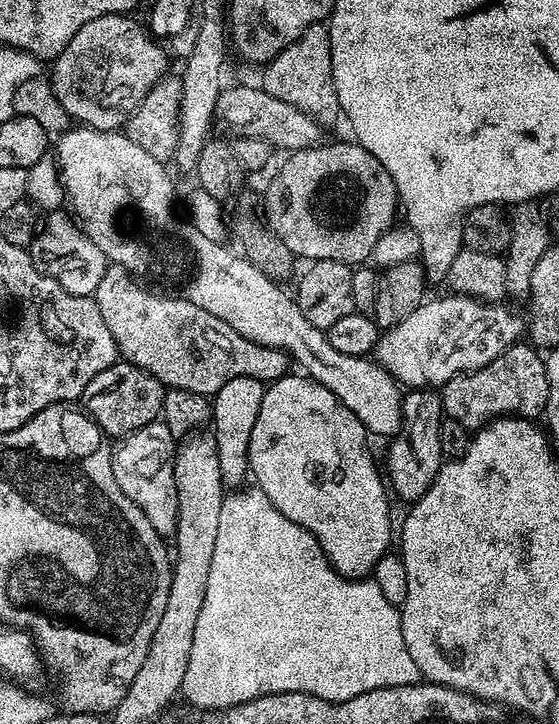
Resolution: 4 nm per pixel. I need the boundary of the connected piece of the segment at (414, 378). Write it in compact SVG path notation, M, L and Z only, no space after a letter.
M447 294L441 300L425 299L414 310L414 314L398 322L393 328L387 329L374 345L374 359L381 368L396 379L397 384L405 389L442 386L450 378L462 372L473 372L498 358L507 348L512 347L525 335L526 324L516 312L503 308L500 302L485 302L474 296Z

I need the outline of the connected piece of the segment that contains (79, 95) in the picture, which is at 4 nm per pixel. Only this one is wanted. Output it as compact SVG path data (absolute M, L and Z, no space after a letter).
M115 12L86 22L51 65L50 83L62 110L83 127L103 132L123 129L138 102L169 71L169 53L163 48L164 53L156 45L159 43L132 18Z

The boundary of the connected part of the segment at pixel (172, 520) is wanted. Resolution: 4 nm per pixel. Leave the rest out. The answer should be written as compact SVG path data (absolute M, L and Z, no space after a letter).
M153 422L123 437L117 444L120 445L111 449L114 482L118 482L122 494L126 494L126 498L130 498L134 506L138 506L138 510L150 522L157 535L161 538L171 537L176 530L178 514L178 498L172 465L174 440L171 430L163 422Z

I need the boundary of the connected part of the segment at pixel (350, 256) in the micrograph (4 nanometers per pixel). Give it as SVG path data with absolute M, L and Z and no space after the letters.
M320 142L287 158L268 184L262 212L272 219L273 229L284 228L282 238L293 256L304 262L333 260L349 266L367 261L374 242L392 222L394 189L382 162L355 142Z

